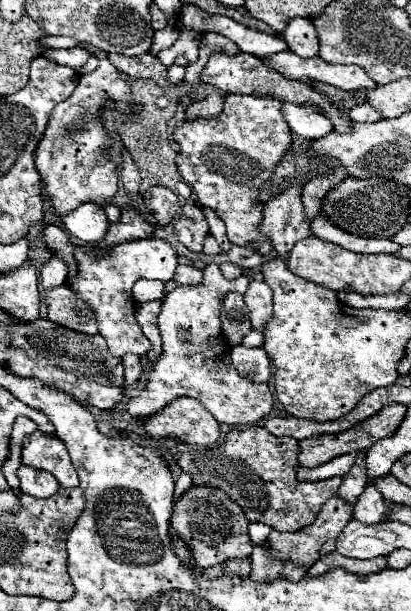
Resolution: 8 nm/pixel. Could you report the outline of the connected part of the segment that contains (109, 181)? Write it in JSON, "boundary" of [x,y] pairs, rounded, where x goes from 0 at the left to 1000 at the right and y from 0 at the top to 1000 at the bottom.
{"boundary":[[[243,97],[238,113],[200,123],[180,152],[131,175],[107,224],[88,244],[88,280],[97,283],[127,342],[146,358],[214,329],[253,336],[287,313],[282,267],[263,254],[273,224],[248,201],[258,165],[316,169],[321,136],[258,97]]]}

